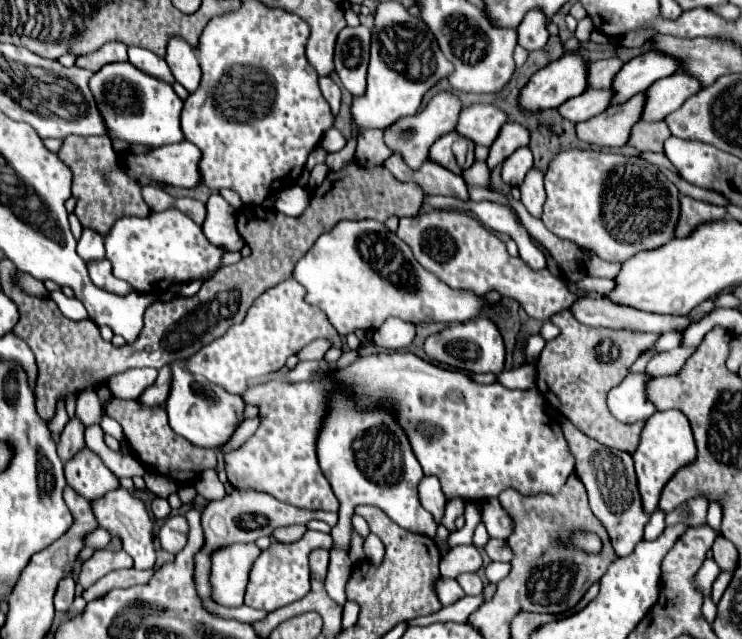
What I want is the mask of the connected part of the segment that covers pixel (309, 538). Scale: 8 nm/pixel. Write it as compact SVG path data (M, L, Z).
M308 530L308 534L304 534L304 538L300 542L294 542L294 544L272 542L266 550L260 552L260 556L256 558L256 562L254 562L252 570L250 570L244 604L250 606L250 608L260 608L260 610L272 612L272 610L276 610L280 606L286 606L286 604L290 604L294 600L304 598L308 594L308 590L310 590L308 556L316 548L332 550L334 548L332 536L324 534L324 532Z

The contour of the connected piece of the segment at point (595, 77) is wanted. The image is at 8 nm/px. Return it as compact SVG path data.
M612 56L612 58L606 58L606 60L594 62L590 66L590 70L588 70L588 86L610 88L616 72L620 72L622 66L624 66L624 62L618 56Z

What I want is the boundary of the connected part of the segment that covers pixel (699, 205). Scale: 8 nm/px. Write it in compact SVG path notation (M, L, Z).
M680 196L680 218L678 218L674 236L686 238L690 234L690 230L696 230L698 224L722 220L724 216L726 216L726 208L722 208L722 206L700 202L690 196Z

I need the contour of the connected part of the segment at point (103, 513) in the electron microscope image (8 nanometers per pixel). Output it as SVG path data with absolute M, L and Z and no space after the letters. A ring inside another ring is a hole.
M118 488L118 490L112 490L112 494L106 494L104 498L100 498L100 502L92 502L92 510L102 528L108 528L114 536L120 536L122 546L132 556L136 570L154 568L156 552L152 546L152 520L146 512L146 506L138 498L128 494L128 490L124 488Z

